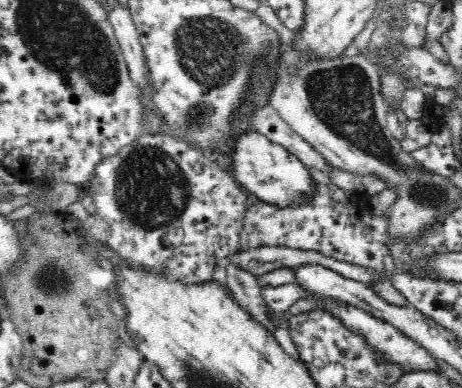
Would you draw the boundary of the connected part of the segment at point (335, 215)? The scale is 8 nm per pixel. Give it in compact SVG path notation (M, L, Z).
M310 180L310 191L302 197L298 203L279 204L269 203L265 199L254 200L251 197L250 204L244 213L244 223L241 227L240 250L251 251L262 247L285 247L287 249L310 251L313 254L321 254L322 259L333 259L349 266L359 266L361 270L369 274L369 287L374 287L381 282L392 284L392 277L396 273L396 267L389 253L386 236L390 221L388 212L375 212L372 206L374 195L368 191L347 191L336 183L318 183Z

